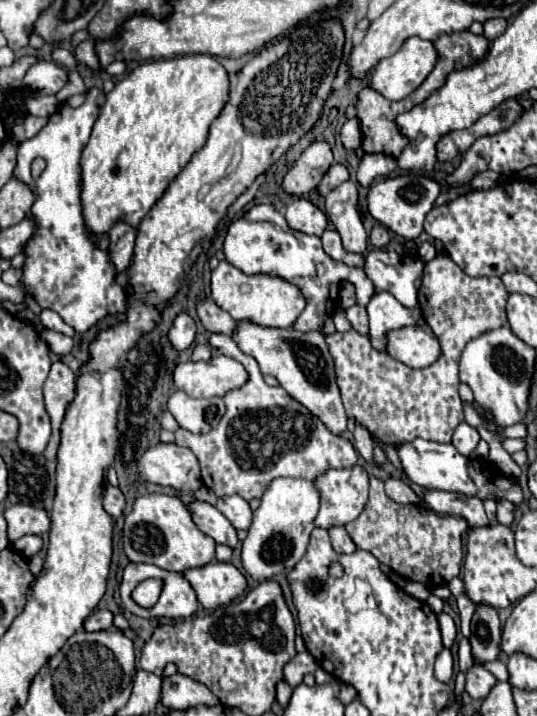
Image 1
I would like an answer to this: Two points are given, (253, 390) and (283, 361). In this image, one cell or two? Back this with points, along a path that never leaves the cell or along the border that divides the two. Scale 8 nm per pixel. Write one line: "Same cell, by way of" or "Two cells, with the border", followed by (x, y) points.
Two cells, with the border (230, 335), (244, 355), (251, 356), (251, 358), (256, 360), (264, 376)

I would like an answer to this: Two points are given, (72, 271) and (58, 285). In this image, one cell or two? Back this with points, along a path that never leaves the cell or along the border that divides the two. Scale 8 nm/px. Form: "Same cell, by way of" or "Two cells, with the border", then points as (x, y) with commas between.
Same cell, by way of (63, 276)

